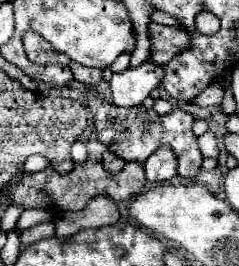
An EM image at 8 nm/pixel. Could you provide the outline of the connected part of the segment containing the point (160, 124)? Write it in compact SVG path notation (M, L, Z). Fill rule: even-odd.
M88 90L86 96L88 96L86 108L90 110L90 114L94 118L98 142L104 144L110 152L114 152L116 156L120 156L126 162L130 162L130 160L144 162L158 148L158 144L166 144L176 152L180 176L192 178L198 174L198 170L202 166L202 154L198 150L198 138L192 132L192 124L194 124L192 114L188 114L180 108L172 108L172 112L164 114L164 118L162 118L162 116L156 116L154 110L122 108L122 106L110 104L106 100L100 100L94 90Z

